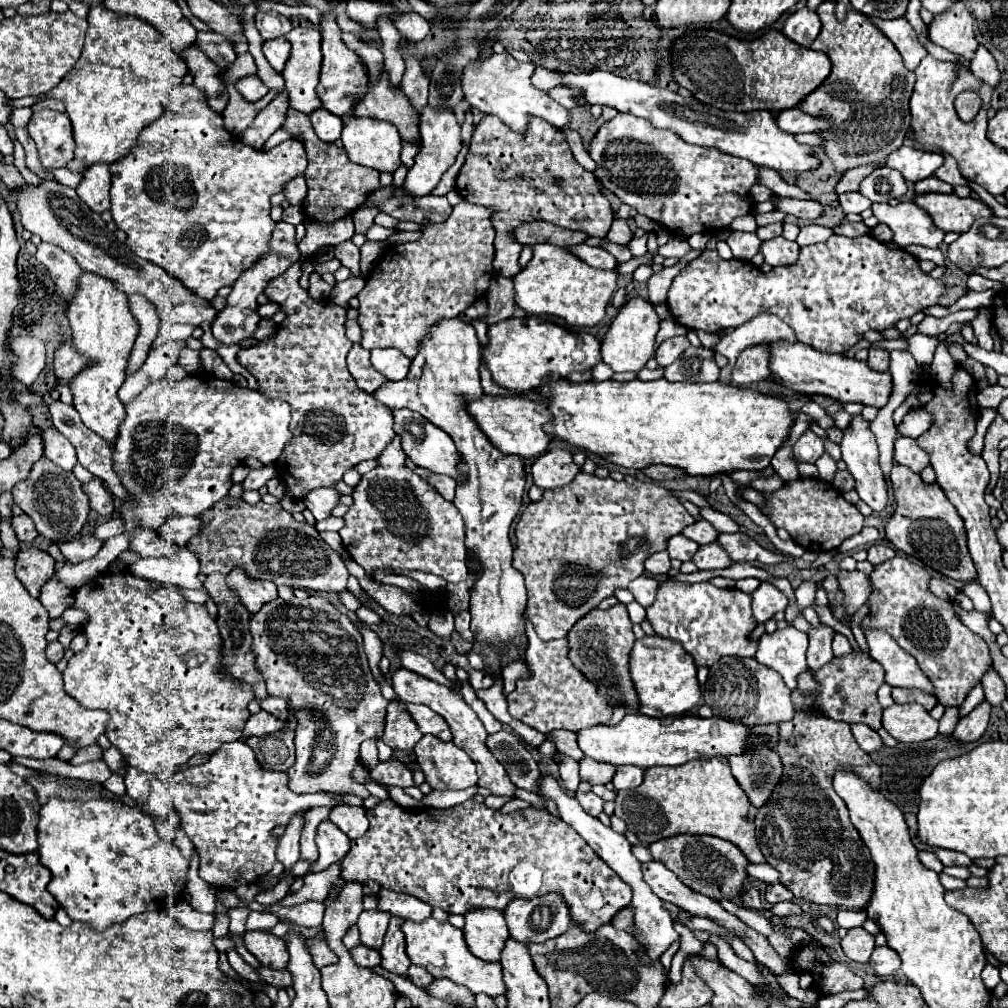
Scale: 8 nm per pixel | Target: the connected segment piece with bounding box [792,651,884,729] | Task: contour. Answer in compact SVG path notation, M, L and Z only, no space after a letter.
M862 651L850 653L844 657L834 657L832 663L828 663L820 671L812 671L812 673L818 679L818 693L816 693L814 701L806 701L796 689L792 693L796 709L800 709L802 705L812 705L832 719L840 719L846 723L864 723L872 729L878 729L882 725L880 723L882 707L876 699L876 691L884 683L884 669L874 659L870 659Z

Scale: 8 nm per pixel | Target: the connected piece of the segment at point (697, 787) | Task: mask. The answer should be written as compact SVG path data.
M696 759L678 767L650 767L644 771L644 781L634 791L620 791L616 795L616 815L628 825L628 829L642 841L642 843L654 843L672 835L680 833L692 833L692 835L714 835L726 841L732 841L742 849L742 853L752 863L766 863L766 857L762 855L758 841L754 837L754 811L750 811L752 805L746 797L746 793L740 789L736 779L730 773L728 763L722 759Z

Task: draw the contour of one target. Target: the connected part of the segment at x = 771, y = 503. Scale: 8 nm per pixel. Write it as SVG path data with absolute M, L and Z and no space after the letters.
M810 479L786 483L776 493L766 495L766 505L762 511L776 527L784 527L798 545L814 553L836 549L844 539L860 533L864 523L864 515L852 503L848 503L840 491L836 491L830 483Z

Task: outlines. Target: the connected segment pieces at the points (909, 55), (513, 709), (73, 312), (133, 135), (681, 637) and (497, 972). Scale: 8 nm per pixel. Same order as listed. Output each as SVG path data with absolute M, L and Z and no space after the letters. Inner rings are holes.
M906 17L904 19L888 19L888 21L884 21L884 19L870 19L870 21L894 43L894 47L898 49L898 53L904 59L904 65L910 71L914 71L918 67L920 59L928 55L926 49L922 47L922 43L918 41L914 29L906 21Z
M528 625L528 641L530 645L526 651L526 663L530 669L530 679L518 679L516 689L506 697L508 713L514 719L538 729L540 733L548 733L552 729L580 731L592 725L608 723L612 719L610 705L596 693L596 685L572 667L568 659L566 639L542 641Z
M84 273L80 277L78 295L68 307L68 321L72 323L74 349L88 359L88 365L70 381L74 407L88 429L112 443L124 419L124 405L118 399L118 389L126 379L128 357L134 349L140 325L128 309L128 297L118 291L112 281L94 273Z
M94 5L88 13L88 31L86 41L80 59L76 65L62 77L62 81L50 89L46 95L38 97L26 97L26 99L10 99L9 105L13 109L21 107L32 107L34 103L42 99L58 99L66 107L66 115L72 121L74 129L74 141L76 151L70 165L66 165L72 173L84 173L94 163L106 163L112 165L114 161L120 161L128 155L128 151L134 149L134 143L138 141L138 135L144 127L154 123L162 113L162 103L166 99L166 93L182 83L182 77L186 75L188 67L178 59L174 49L170 47L170 41L162 37L152 25L138 17L130 15L118 15L108 11L106 7Z
M668 579L658 587L656 601L646 609L646 617L648 617L650 625L654 627L656 635L680 643L696 659L694 661L696 665L708 665L710 667L712 663L716 663L724 655L754 657L756 643L748 641L748 633L754 631L754 627L758 623L752 615L750 603L752 603L750 595L746 595L738 589L718 589L712 583L682 583L682 581Z
M434 917L422 921L422 923L402 923L402 931L406 937L406 953L414 965L420 965L428 969L428 973L436 979L448 977L458 985L468 987L472 993L486 993L486 995L504 995L506 985L502 977L502 965L500 963L490 963L484 959L478 959L476 955L470 953L468 945L464 943L462 931L450 925L448 921L440 923Z

